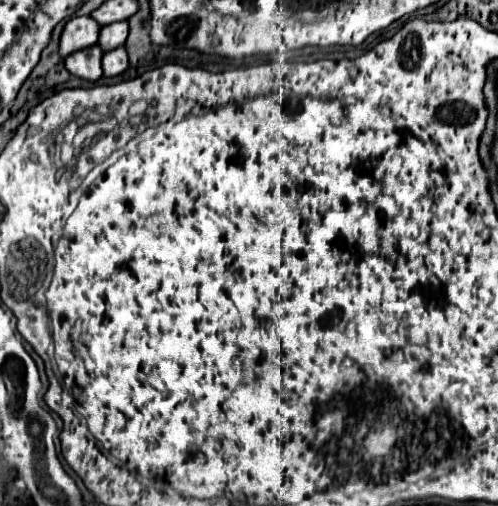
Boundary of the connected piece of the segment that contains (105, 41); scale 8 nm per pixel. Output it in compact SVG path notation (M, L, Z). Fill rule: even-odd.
M126 21L104 25L100 29L100 35L98 35L98 45L102 47L102 51L112 51L126 41L126 35L128 35L128 23Z

